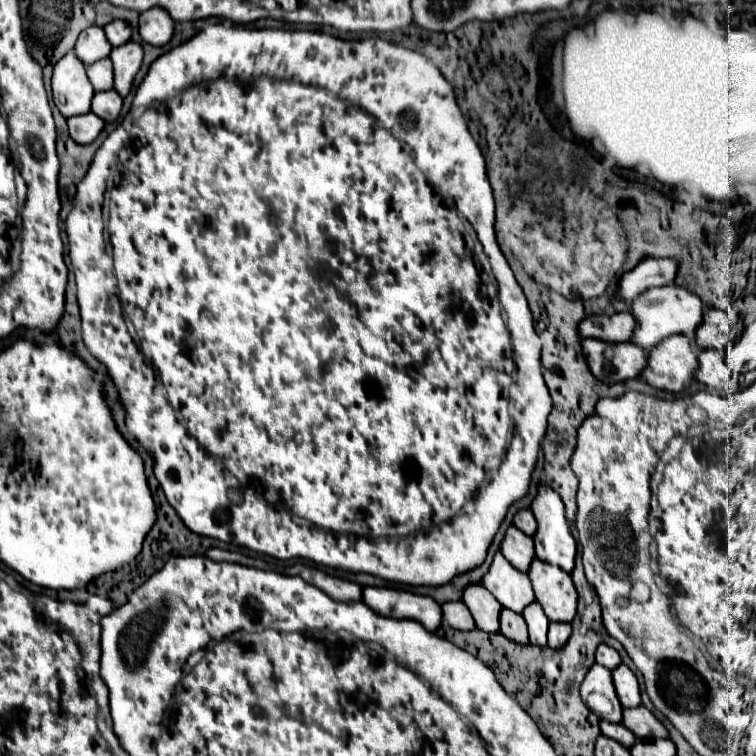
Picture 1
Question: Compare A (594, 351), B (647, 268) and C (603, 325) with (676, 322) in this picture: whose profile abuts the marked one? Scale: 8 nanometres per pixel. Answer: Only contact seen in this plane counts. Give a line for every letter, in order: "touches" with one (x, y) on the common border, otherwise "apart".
A: touches (638, 345)
B: touches (650, 287)
C: touches (634, 324)

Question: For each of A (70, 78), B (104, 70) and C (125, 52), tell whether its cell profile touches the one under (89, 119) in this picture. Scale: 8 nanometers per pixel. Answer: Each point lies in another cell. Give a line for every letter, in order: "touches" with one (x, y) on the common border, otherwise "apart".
A: touches (78, 115)
B: apart
C: apart

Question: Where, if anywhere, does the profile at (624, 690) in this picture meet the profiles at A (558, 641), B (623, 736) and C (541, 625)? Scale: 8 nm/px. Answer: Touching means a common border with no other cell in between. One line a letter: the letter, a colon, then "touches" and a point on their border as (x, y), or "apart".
A: apart
B: apart
C: apart

